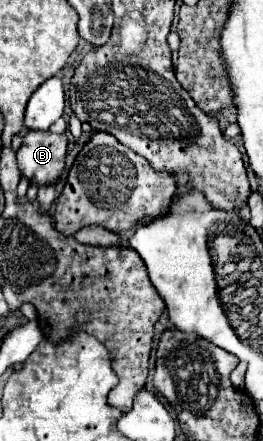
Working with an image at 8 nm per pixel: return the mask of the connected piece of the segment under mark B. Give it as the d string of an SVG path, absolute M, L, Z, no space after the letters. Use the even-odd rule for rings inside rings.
M30 130L16 154L22 176L30 178L30 184L44 186L54 184L64 170L68 138L66 134Z

